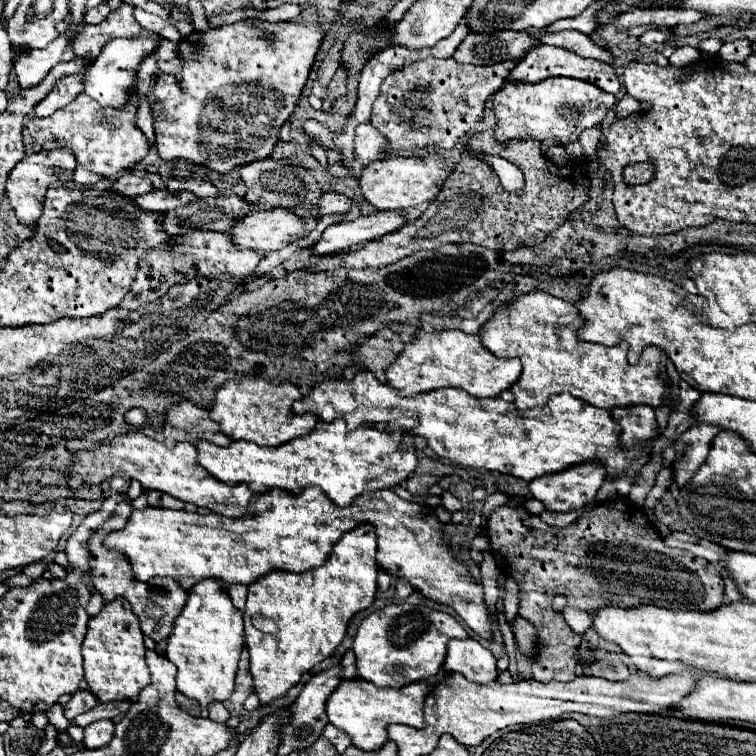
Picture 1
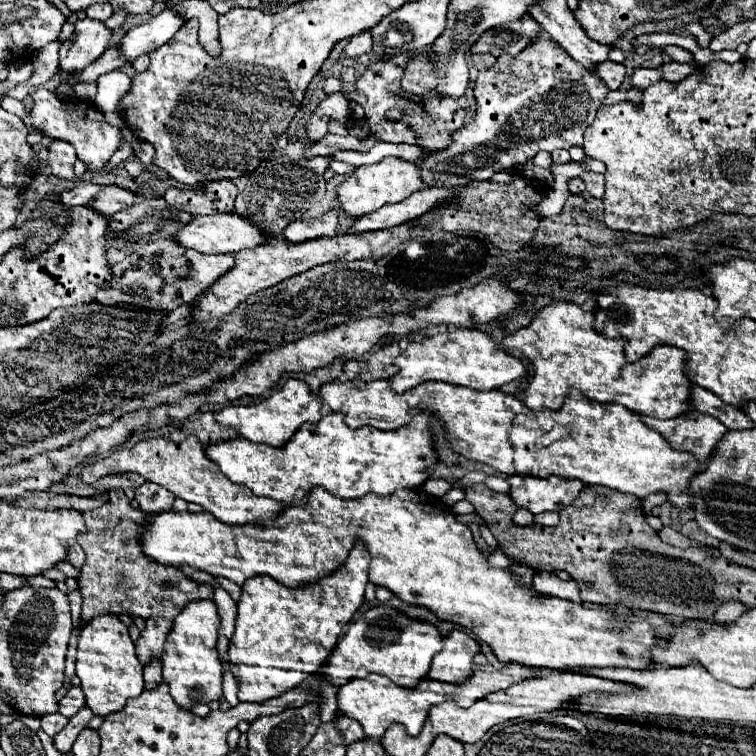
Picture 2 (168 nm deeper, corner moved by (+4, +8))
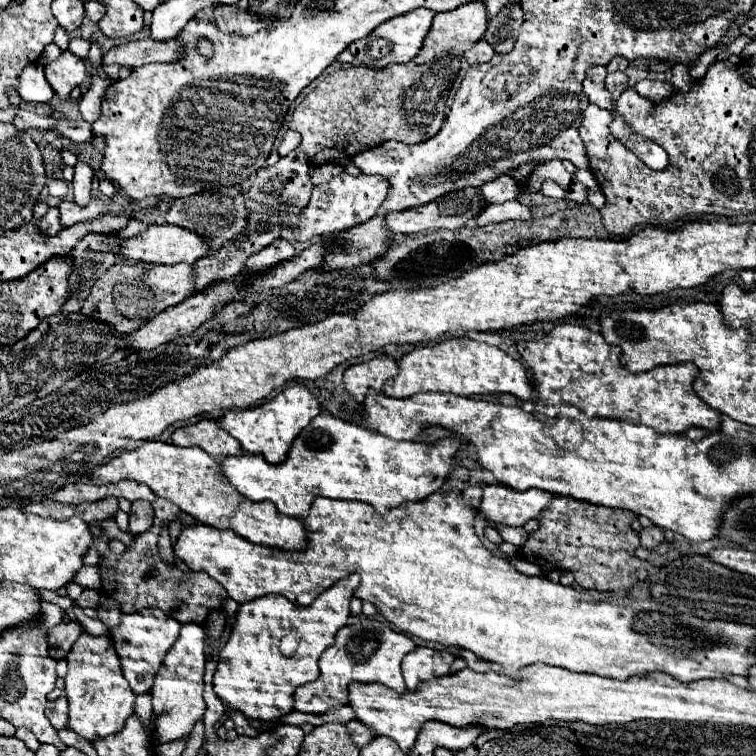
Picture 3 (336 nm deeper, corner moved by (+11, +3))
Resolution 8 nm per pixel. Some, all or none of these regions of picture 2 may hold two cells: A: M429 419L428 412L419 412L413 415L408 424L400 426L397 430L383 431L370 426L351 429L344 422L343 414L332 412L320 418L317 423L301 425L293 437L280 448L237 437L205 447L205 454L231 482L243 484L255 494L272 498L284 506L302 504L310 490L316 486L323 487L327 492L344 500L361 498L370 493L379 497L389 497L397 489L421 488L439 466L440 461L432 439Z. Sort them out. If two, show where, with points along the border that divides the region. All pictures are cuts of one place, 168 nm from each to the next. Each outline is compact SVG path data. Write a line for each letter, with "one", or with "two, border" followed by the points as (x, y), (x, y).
A: one

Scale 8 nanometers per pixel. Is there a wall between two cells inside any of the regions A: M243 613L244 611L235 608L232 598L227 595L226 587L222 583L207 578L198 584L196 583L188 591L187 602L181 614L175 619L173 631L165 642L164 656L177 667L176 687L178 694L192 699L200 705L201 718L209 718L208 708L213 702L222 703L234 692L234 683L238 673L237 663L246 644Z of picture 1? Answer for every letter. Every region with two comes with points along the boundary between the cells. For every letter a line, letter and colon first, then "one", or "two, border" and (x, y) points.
A: one

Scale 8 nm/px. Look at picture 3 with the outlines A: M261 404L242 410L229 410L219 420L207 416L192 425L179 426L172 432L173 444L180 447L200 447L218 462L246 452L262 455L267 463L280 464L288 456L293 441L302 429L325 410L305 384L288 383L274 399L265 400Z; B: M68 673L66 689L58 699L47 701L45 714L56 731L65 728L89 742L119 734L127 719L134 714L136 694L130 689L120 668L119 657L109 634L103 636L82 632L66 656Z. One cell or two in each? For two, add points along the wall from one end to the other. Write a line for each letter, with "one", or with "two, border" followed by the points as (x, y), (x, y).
A: two, border (219, 420), (219, 424), (236, 439), (245, 451)
B: two, border (64, 693), (68, 705), (67, 727)

